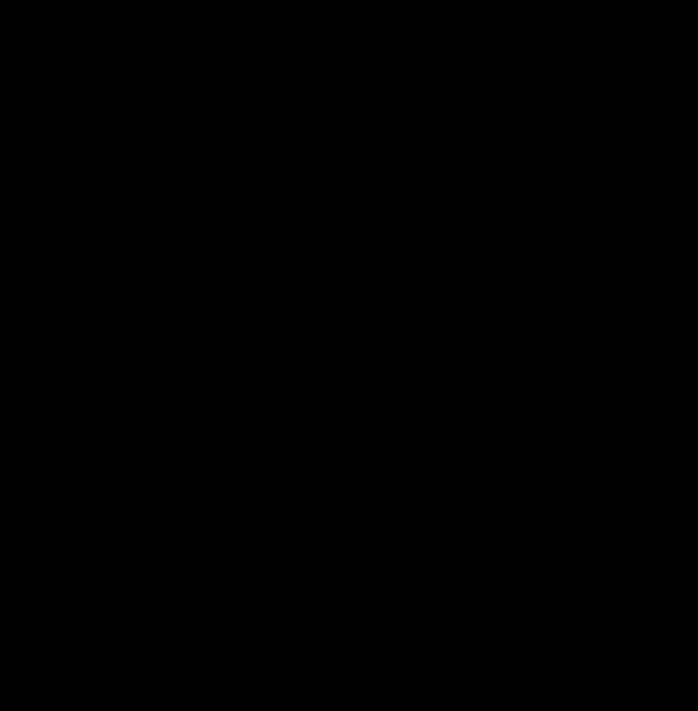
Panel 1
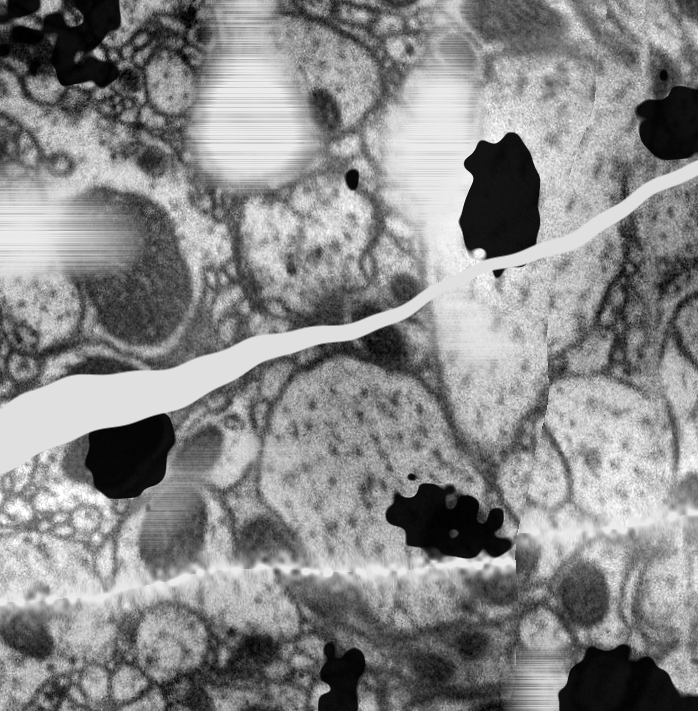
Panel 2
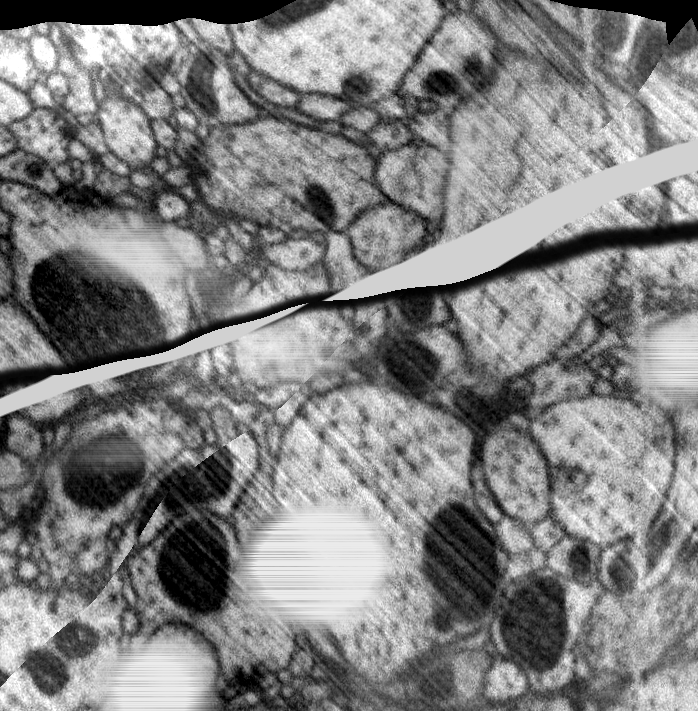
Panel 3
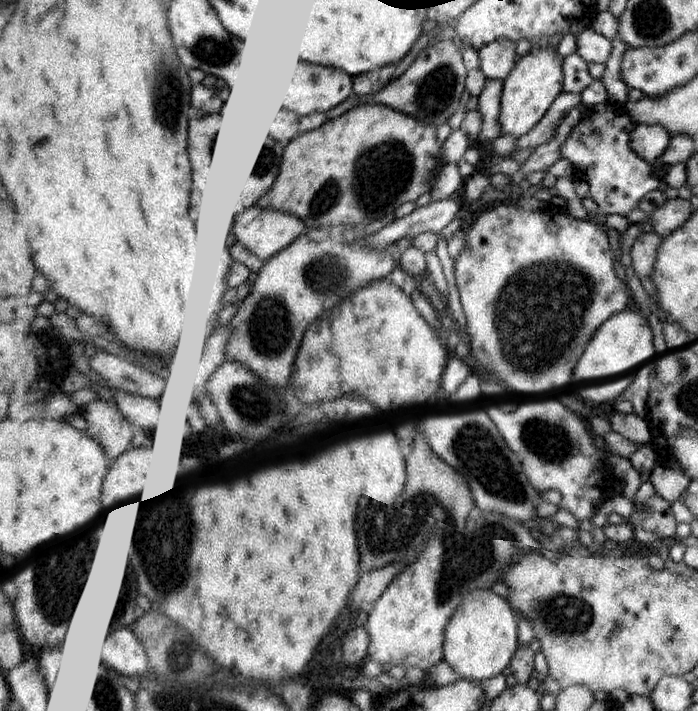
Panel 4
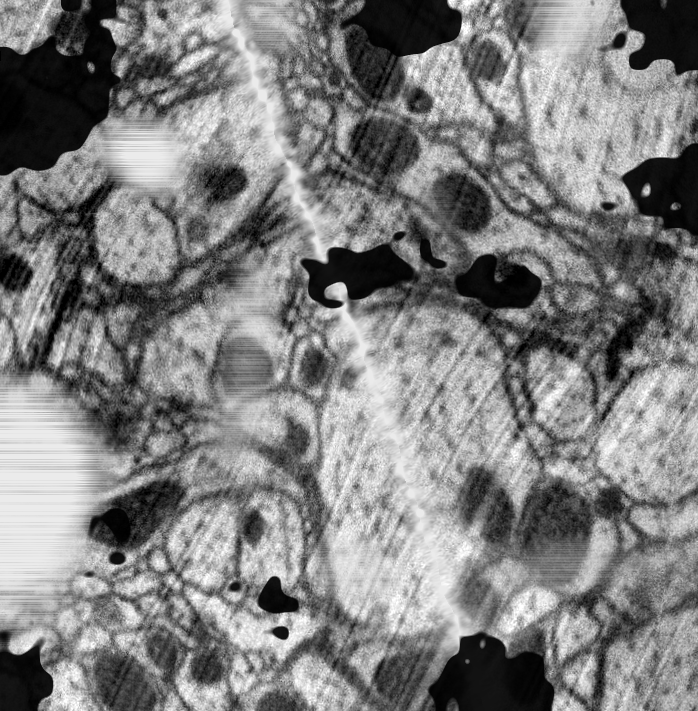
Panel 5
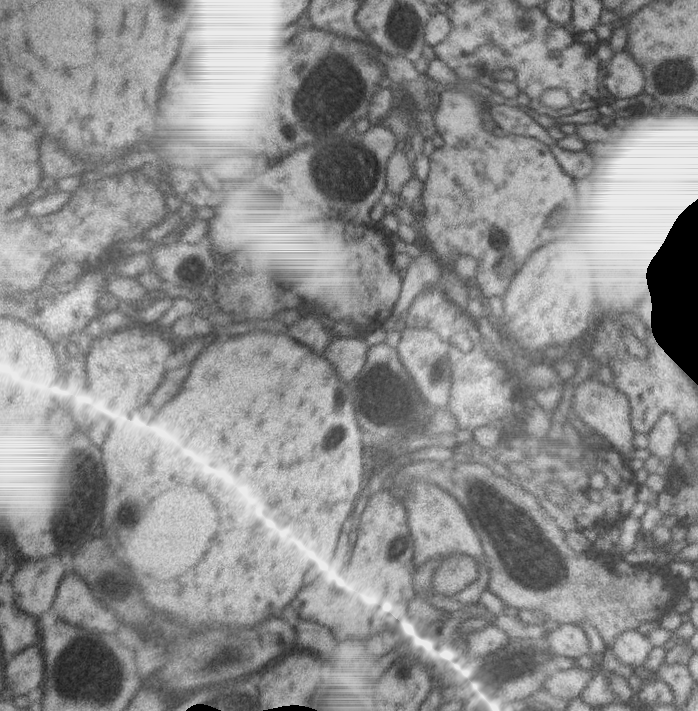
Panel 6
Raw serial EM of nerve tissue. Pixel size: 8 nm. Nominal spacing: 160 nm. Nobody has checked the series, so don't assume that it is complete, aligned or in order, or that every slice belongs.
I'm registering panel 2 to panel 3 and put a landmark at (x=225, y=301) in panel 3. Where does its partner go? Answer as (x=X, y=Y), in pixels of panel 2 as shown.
(x=248, y=220)

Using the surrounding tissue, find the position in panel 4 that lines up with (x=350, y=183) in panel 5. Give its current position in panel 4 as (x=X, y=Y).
(x=380, y=322)

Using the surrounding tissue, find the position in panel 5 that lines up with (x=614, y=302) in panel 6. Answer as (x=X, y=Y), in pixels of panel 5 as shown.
(x=80, y=238)

